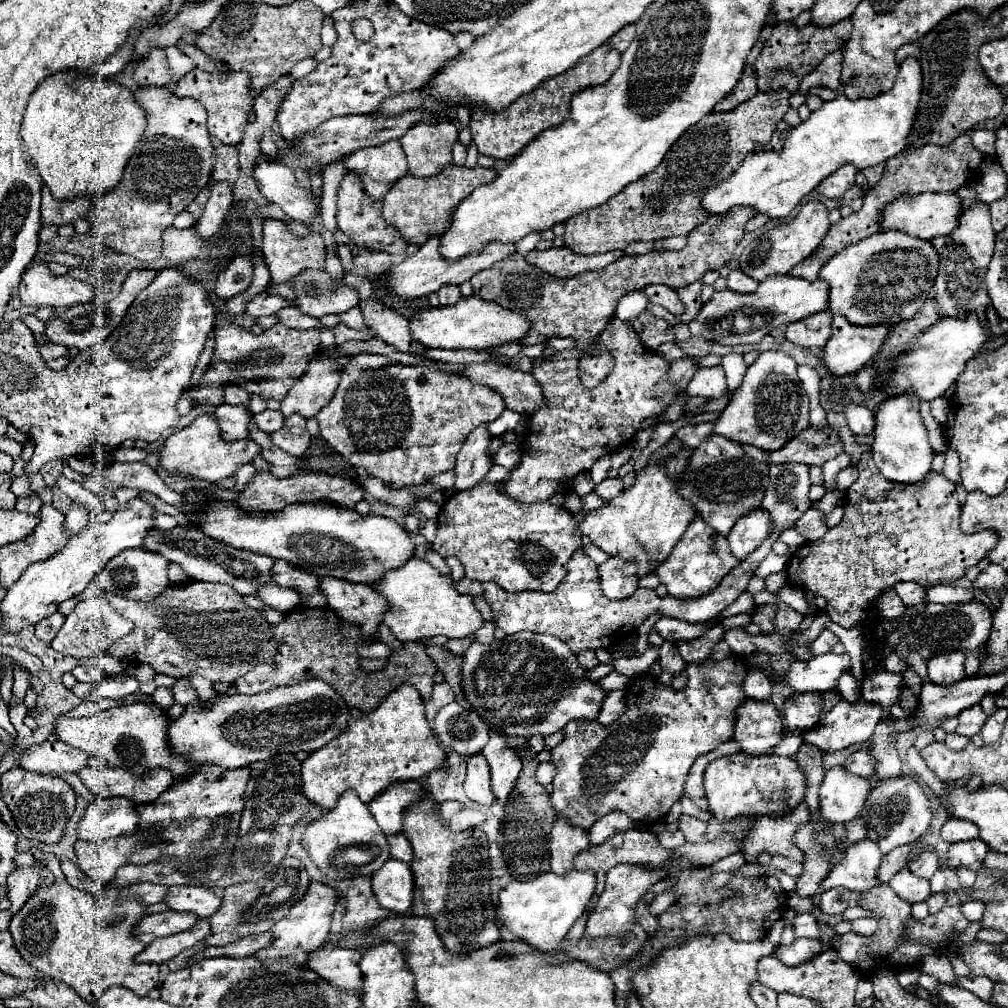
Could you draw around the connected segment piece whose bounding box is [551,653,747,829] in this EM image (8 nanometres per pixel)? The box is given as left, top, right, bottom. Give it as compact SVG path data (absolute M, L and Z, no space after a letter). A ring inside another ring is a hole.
M729 653L721 661L707 659L705 663L687 665L689 681L683 689L675 691L671 685L663 685L651 677L639 677L629 687L623 715L611 725L601 725L597 721L571 721L567 723L563 735L565 739L553 749L553 763L557 775L553 781L551 803L557 813L569 817L571 825L589 829L595 819L619 809L639 823L659 823L669 813L673 803L683 795L685 777L699 755L705 755L733 737L737 707L745 703L743 681L747 677L747 661L741 655Z

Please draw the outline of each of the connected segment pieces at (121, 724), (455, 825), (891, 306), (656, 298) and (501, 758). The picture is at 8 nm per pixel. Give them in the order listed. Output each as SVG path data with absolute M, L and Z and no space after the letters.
M135 703L135 705L113 707L93 717L57 715L53 721L53 733L57 735L59 741L85 751L91 757L105 759L109 767L121 767L135 775L145 773L147 769L153 769L153 767L165 767L165 769L171 769L175 777L189 775L191 771L195 771L197 765L187 759L171 757L167 747L167 737L165 737L167 725L169 725L169 719L161 711L161 707Z
M465 807L461 809L459 813L455 813L449 821L449 827L453 831L463 831L463 829L471 829L471 827L477 827L481 821L485 819L485 813L481 809L471 809L471 807Z
M901 231L875 233L847 251L833 255L819 271L819 279L829 285L829 313L843 315L851 325L873 325L871 317L889 317L885 327L911 319L925 299L933 295L937 275L937 251L929 241L903 235Z
M655 285L655 287L645 287L643 291L645 291L645 295L649 297L651 303L665 307L673 315L681 315L683 309L685 309L683 303L677 299L677 293L671 291L671 287L659 287L659 285Z
M491 731L491 739L481 753L491 767L491 785L495 797L505 799L513 791L515 779L521 773L521 759L517 755L517 749L507 745L505 733Z

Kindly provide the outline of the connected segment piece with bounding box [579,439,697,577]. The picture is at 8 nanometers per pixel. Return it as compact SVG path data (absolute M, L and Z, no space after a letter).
M669 439L669 443L663 449L649 457L647 467L643 469L643 473L637 475L637 481L629 491L619 493L605 507L589 511L585 519L579 523L579 531L583 535L589 535L593 545L603 549L605 553L623 559L633 557L639 565L637 577L655 571L657 563L671 553L671 549L677 545L677 541L681 539L687 525L697 513L695 507L687 503L687 499L679 497L677 479L667 479L663 469L665 457L677 453L681 447L683 445L679 441Z

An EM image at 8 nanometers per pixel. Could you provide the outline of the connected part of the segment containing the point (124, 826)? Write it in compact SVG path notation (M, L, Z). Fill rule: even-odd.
M107 797L91 803L77 825L79 839L107 841L109 837L133 835L139 827L137 805L125 797Z

